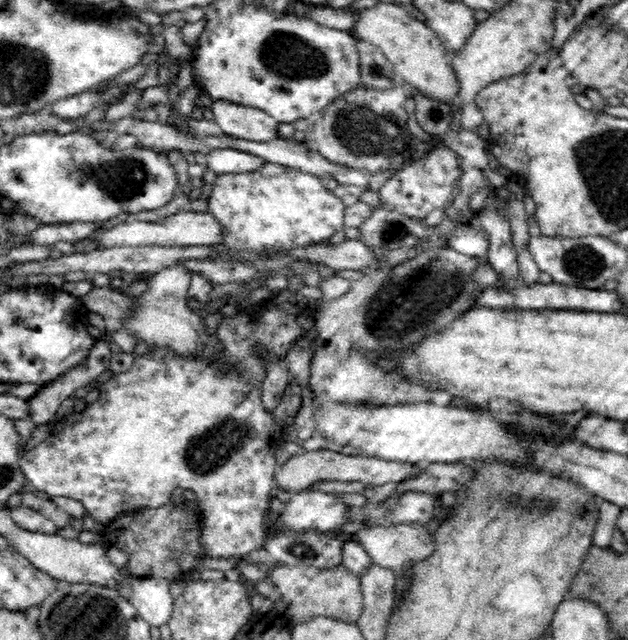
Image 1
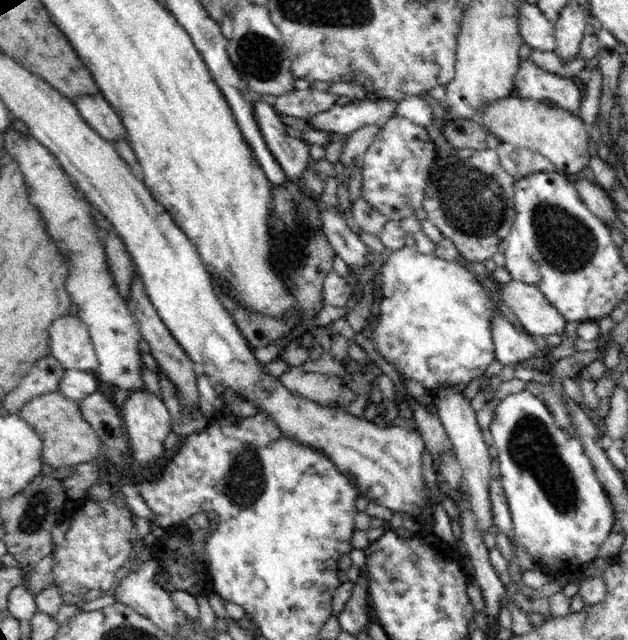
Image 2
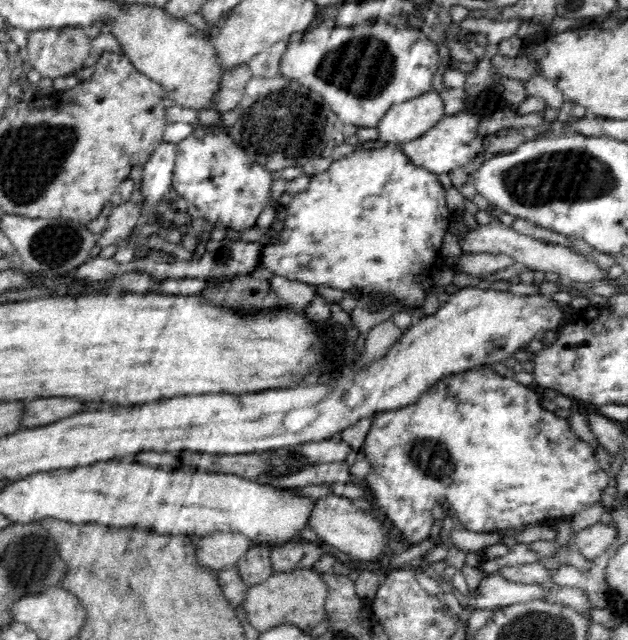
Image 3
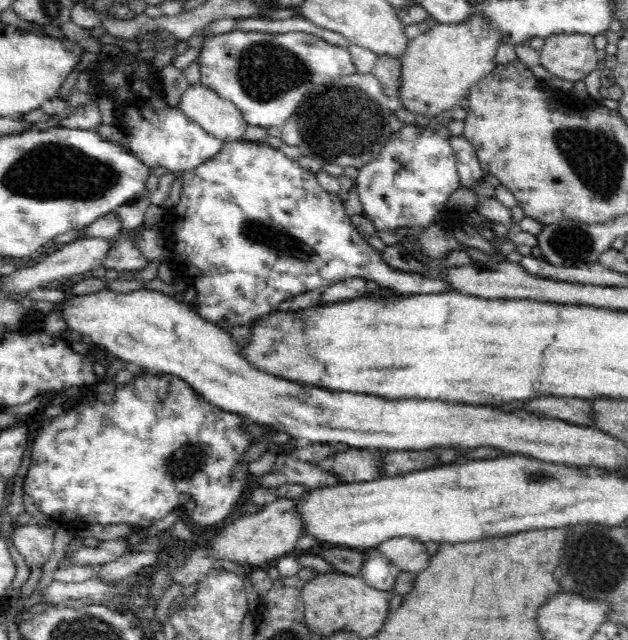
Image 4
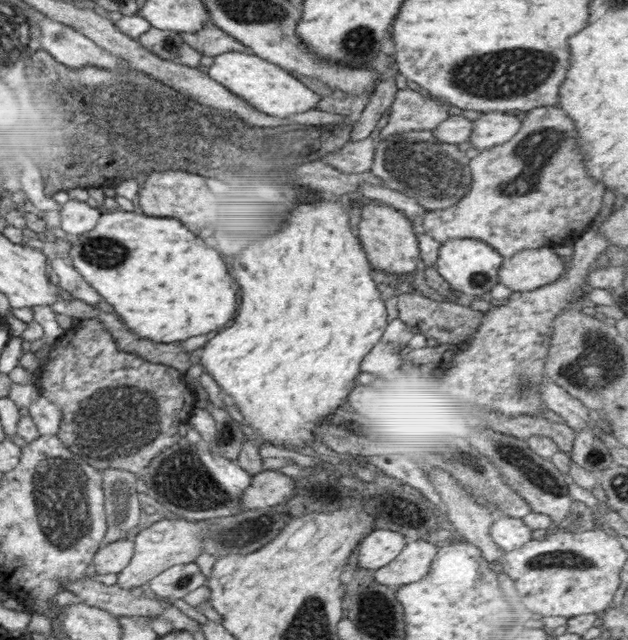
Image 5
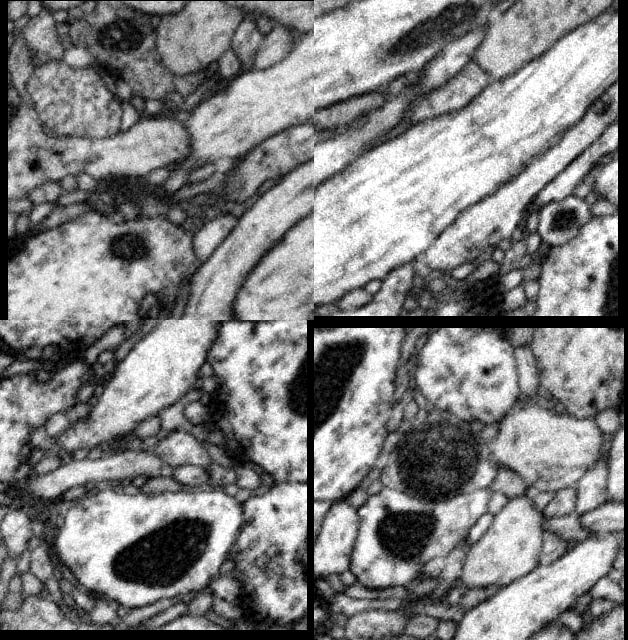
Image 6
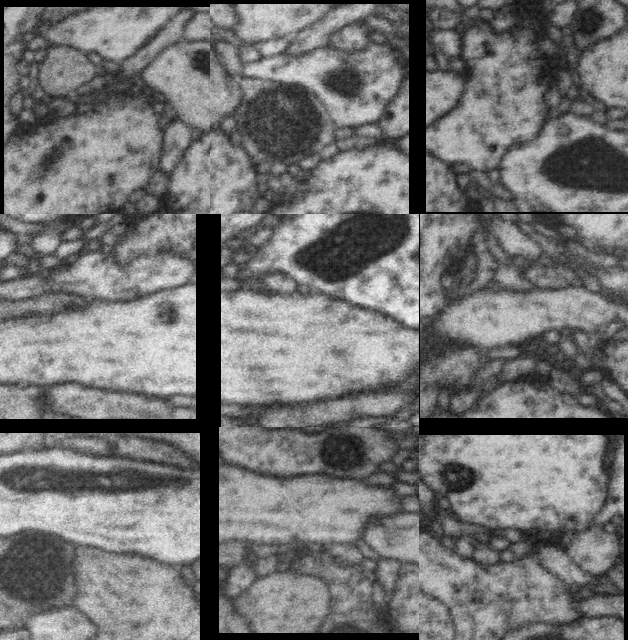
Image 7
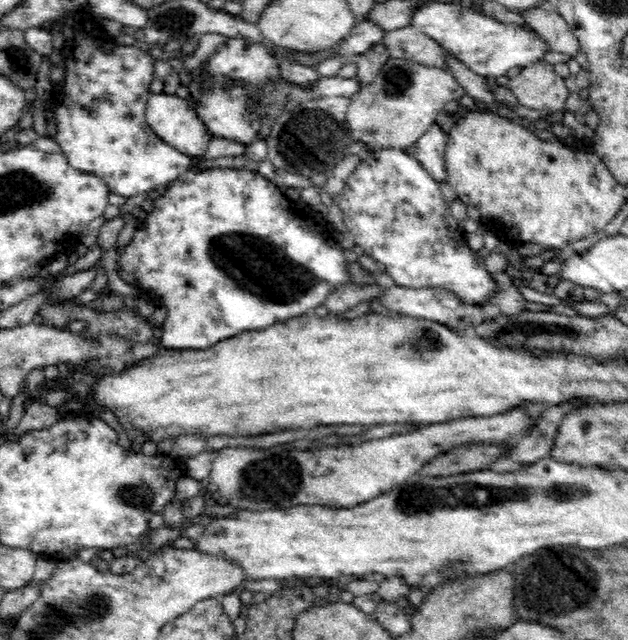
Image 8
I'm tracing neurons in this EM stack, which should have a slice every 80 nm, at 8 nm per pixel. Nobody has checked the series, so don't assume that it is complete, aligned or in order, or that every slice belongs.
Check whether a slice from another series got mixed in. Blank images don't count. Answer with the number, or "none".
5

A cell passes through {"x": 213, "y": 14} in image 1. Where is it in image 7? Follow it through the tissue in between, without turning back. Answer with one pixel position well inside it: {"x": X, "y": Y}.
{"x": 356, "y": 85}

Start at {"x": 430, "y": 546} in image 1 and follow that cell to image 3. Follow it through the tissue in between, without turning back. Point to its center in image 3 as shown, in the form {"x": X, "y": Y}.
{"x": 218, "y": 551}

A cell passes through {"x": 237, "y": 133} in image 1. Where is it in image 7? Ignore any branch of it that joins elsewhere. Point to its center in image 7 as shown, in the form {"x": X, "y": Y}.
{"x": 437, "y": 91}

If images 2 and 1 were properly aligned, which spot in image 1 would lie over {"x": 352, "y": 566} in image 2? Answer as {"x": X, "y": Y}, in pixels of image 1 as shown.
{"x": 81, "y": 388}

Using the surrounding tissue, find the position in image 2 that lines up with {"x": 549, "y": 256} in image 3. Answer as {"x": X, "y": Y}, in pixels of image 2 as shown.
{"x": 480, "y": 498}

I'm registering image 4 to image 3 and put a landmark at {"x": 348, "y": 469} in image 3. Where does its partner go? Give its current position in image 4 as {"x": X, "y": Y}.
{"x": 279, "y": 469}

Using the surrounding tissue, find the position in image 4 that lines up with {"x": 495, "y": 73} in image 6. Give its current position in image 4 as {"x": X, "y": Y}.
{"x": 591, "y": 404}

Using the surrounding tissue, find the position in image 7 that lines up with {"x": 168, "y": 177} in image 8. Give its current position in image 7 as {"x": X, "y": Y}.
{"x": 442, "y": 150}

